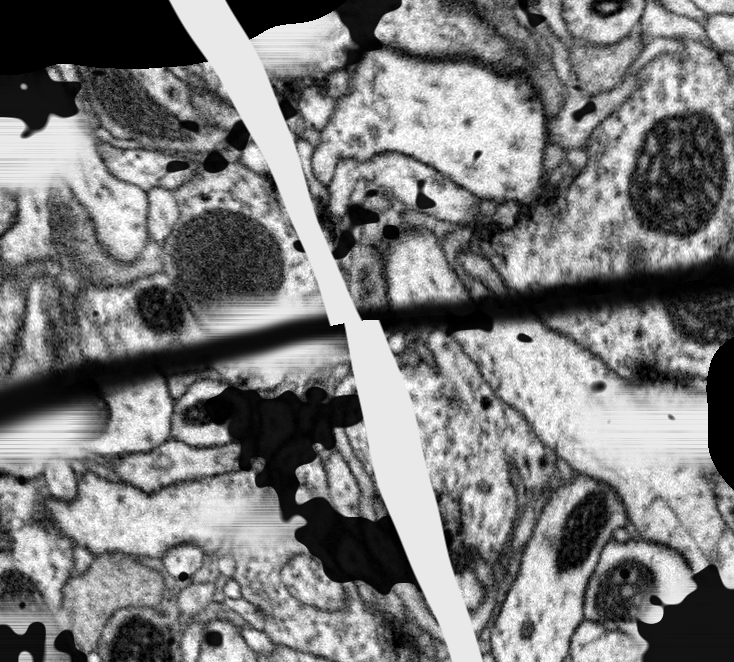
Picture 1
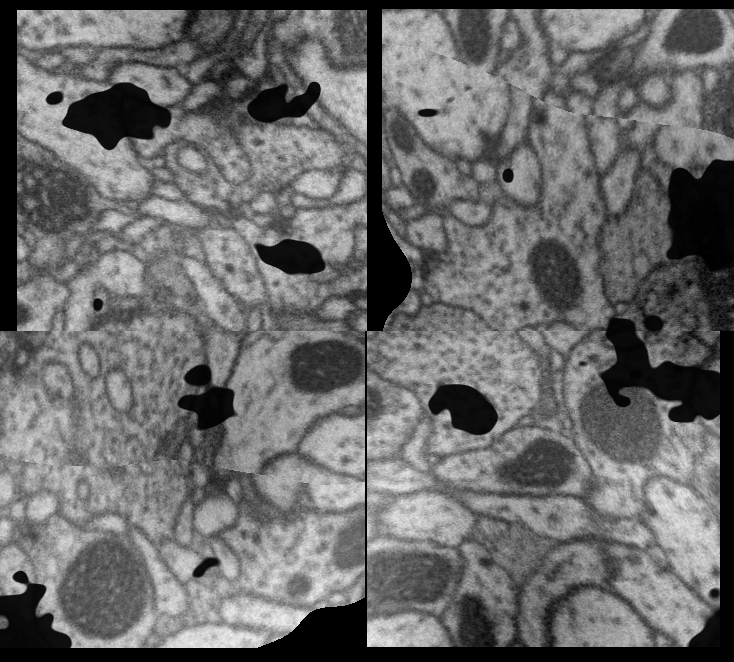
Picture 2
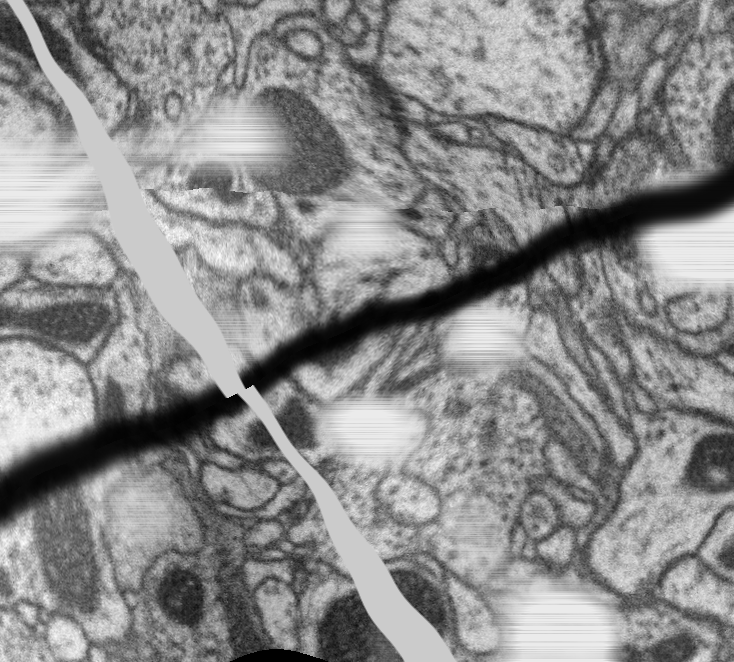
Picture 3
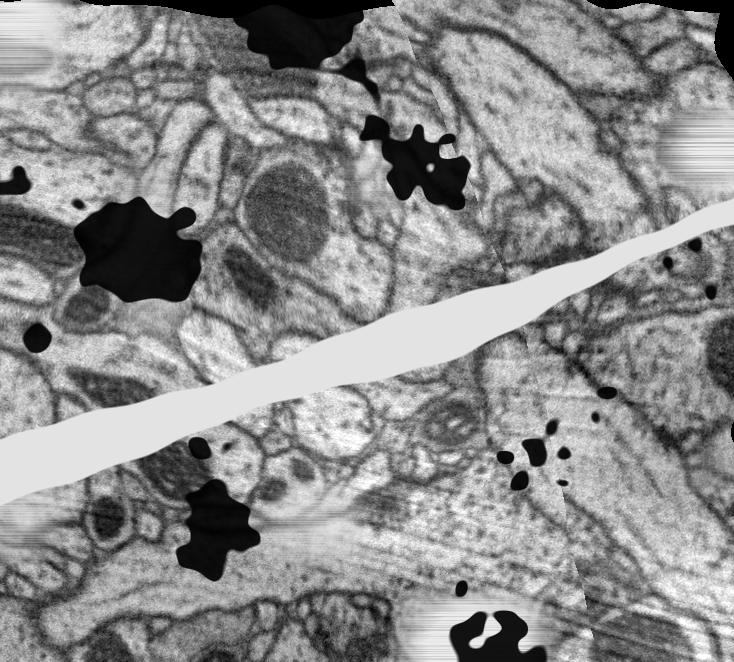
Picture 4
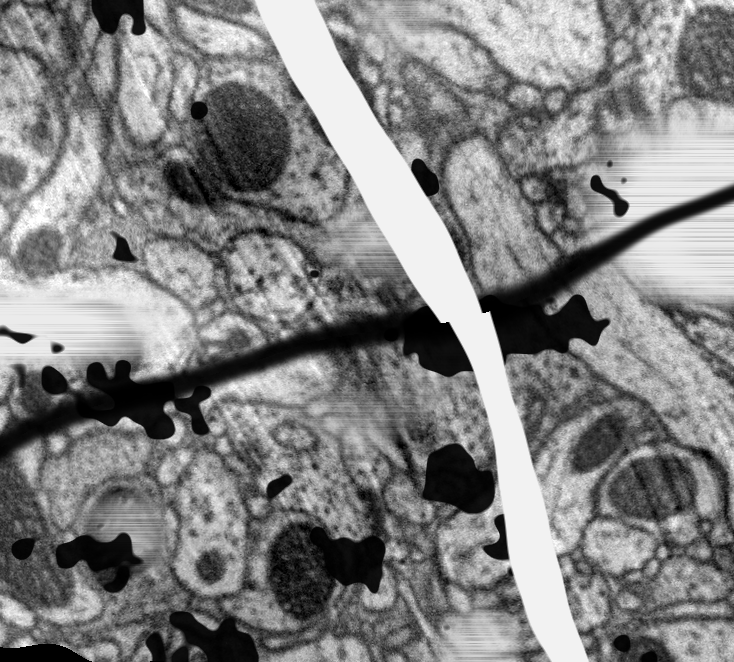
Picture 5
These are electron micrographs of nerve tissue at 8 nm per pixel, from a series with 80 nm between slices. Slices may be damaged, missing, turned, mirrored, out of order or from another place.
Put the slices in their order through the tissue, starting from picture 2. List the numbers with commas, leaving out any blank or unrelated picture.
2, 3, 1, 5, 4

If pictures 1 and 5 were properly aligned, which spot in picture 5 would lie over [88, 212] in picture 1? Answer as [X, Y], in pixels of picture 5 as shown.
[120, 64]

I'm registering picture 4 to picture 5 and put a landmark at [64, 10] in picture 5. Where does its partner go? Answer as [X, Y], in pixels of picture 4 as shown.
[130, 122]

